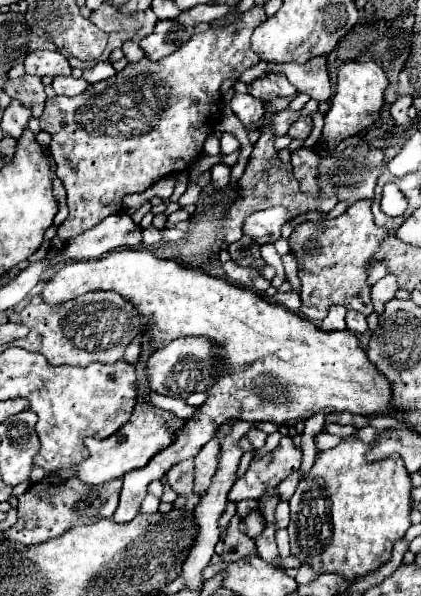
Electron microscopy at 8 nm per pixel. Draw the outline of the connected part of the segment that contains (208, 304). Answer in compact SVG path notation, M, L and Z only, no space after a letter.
M118 249L96 261L64 265L48 281L42 297L46 303L58 305L88 291L116 291L132 301L138 311L148 317L152 343L156 347L164 347L172 339L184 335L204 335L222 345L222 375L206 391L206 403L184 423L170 447L154 455L146 467L122 477L120 505L112 517L116 523L132 521L148 493L148 483L166 475L172 465L198 455L226 419L242 419L248 423L272 421L290 427L310 419L326 407L332 413L348 411L352 415L394 411L392 385L378 373L352 331L320 331L308 319L264 301L258 293L234 287L204 271L158 259L150 251Z

